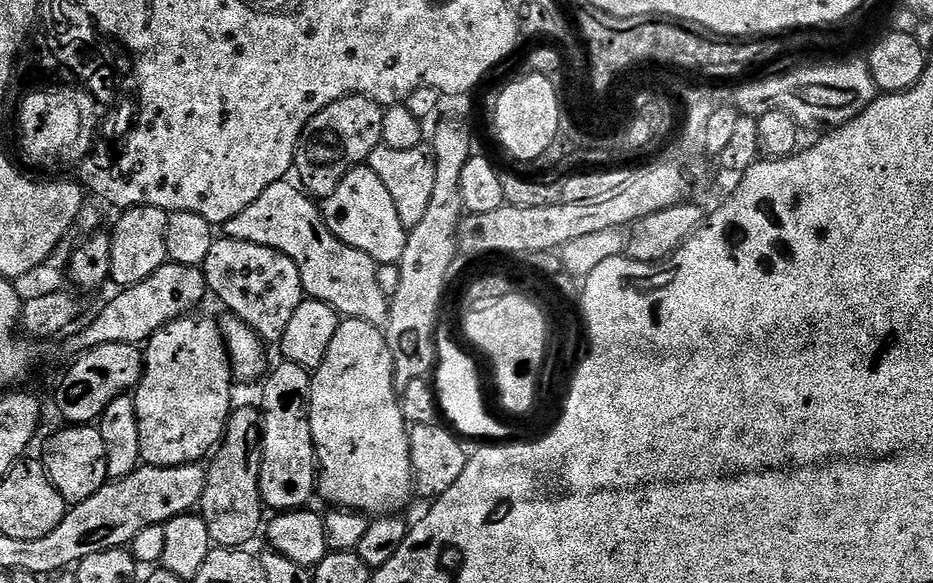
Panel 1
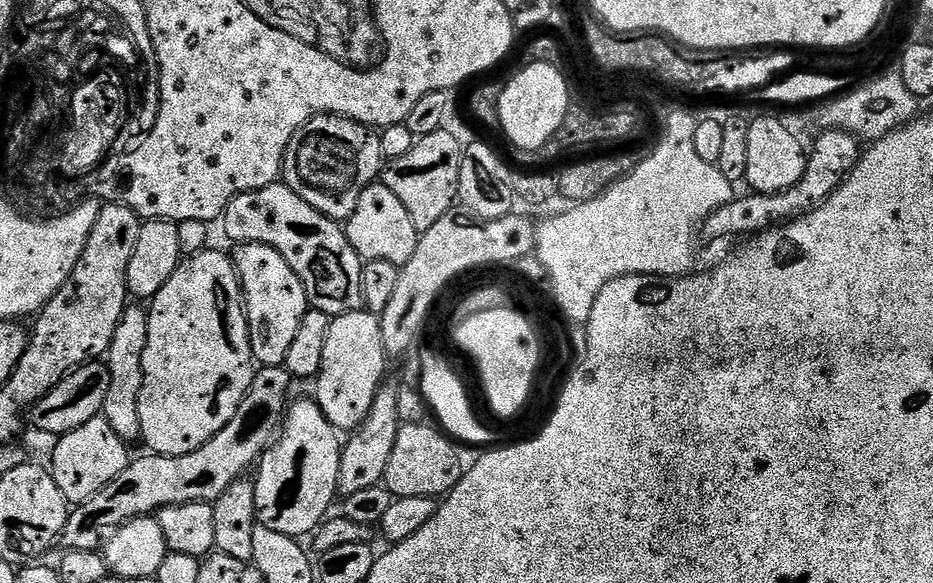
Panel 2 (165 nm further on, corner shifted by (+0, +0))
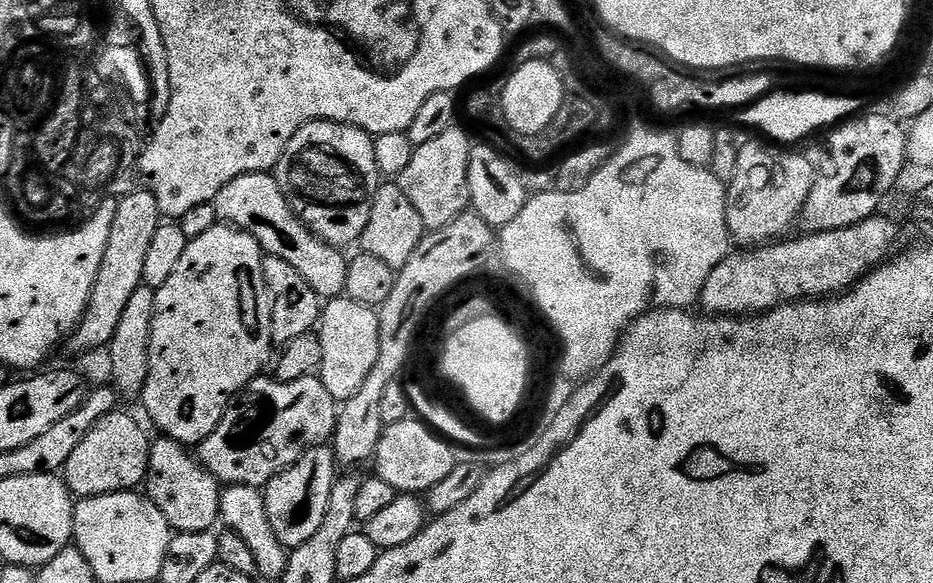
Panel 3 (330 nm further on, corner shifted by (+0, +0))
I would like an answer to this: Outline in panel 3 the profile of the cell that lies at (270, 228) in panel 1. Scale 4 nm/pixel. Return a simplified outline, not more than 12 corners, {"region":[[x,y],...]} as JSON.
{"region":[[245,172],[217,217],[290,262],[321,298],[344,295],[349,257],[296,217],[275,175]]}

